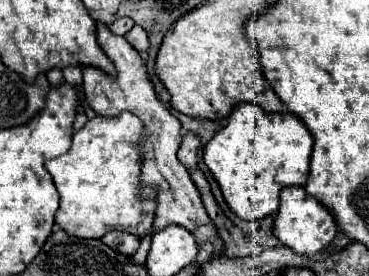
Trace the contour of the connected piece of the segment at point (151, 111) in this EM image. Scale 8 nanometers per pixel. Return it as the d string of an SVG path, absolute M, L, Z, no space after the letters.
M97 21L97 41L101 45L101 49L107 53L107 57L113 61L117 77L111 77L109 73L91 67L91 65L83 65L83 91L85 97L89 101L89 105L93 107L93 111L97 115L105 115L105 117L113 117L119 115L121 111L131 111L135 113L147 129L149 141L143 145L143 185L157 185L157 211L155 211L155 223L153 227L159 231L171 223L181 225L185 229L189 229L195 239L199 243L207 243L211 241L215 247L215 253L223 253L223 241L219 239L213 221L209 219L199 191L189 175L189 171L179 163L177 159L177 151L181 145L181 123L177 121L177 117L173 117L163 103L157 99L153 83L147 77L147 69L145 69L145 61L141 59L141 55L127 43L125 37L119 37L115 33L111 33L111 29Z

